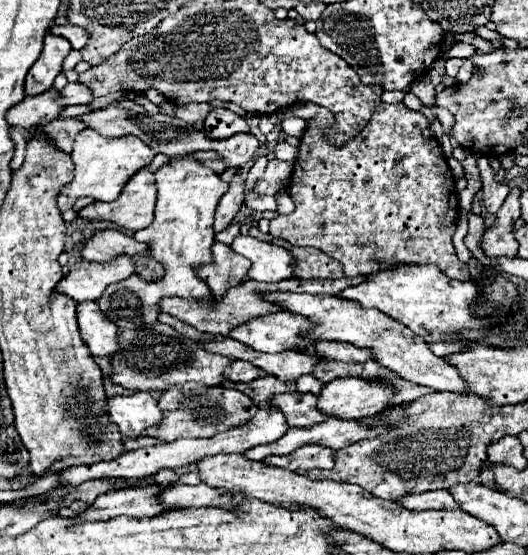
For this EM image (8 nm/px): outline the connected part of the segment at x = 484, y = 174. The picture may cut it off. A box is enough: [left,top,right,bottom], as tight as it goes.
[473,154,509,214]

